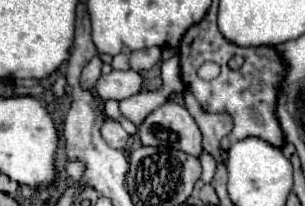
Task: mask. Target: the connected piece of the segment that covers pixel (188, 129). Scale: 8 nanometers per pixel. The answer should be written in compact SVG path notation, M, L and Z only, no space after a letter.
M165 101L159 109L151 111L139 127L139 137L143 145L167 145L195 157L203 149L195 119L175 101Z

